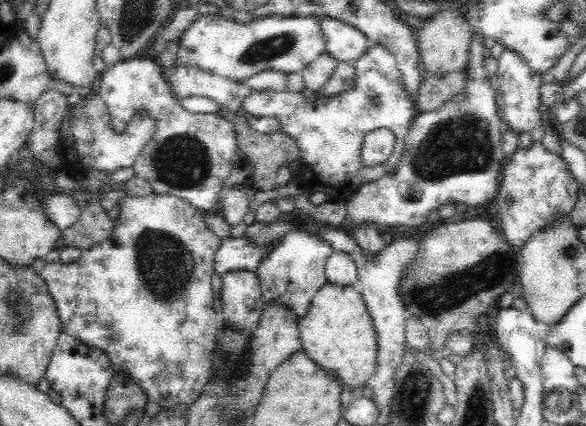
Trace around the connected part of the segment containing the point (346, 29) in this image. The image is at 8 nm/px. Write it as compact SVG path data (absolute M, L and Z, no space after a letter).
M320 18L320 34L324 36L326 54L338 62L358 60L370 48L362 32L334 18Z

